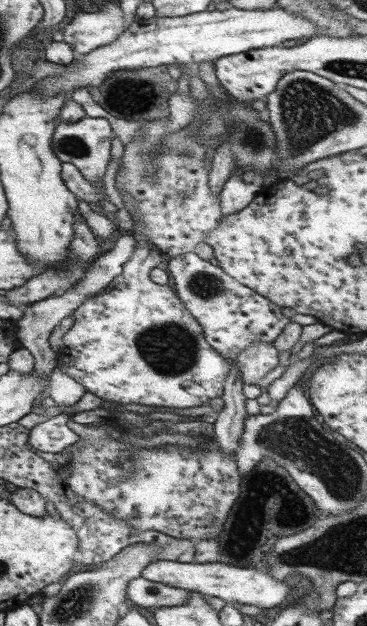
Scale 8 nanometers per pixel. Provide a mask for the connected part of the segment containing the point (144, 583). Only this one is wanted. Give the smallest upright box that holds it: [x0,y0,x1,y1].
[129,576,194,607]

